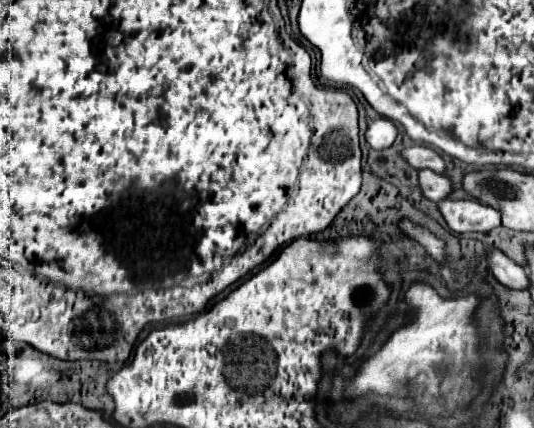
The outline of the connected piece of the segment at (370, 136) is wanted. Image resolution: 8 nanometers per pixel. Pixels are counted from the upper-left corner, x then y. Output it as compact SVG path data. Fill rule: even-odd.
M379 117L375 121L369 123L367 131L365 131L365 139L373 149L387 149L393 145L395 137L398 135L398 130L395 129L393 121Z

